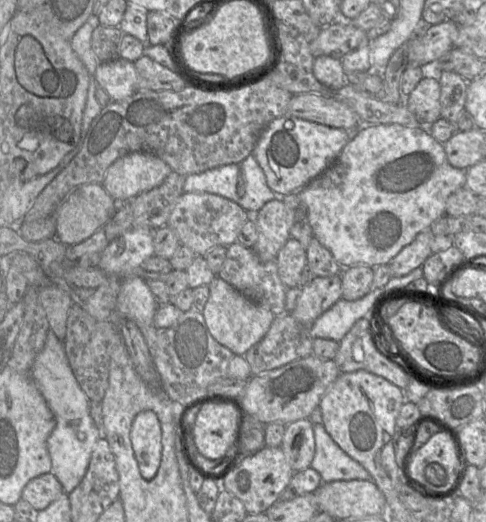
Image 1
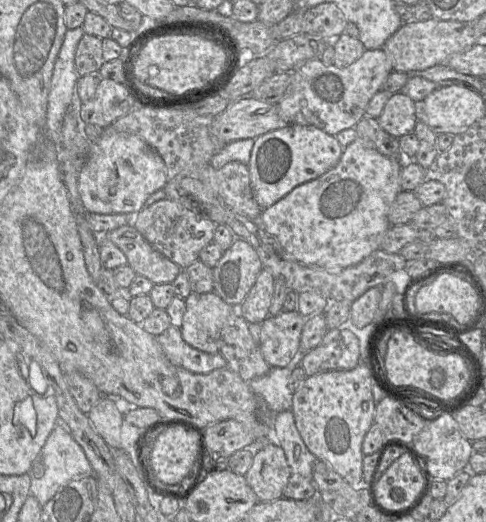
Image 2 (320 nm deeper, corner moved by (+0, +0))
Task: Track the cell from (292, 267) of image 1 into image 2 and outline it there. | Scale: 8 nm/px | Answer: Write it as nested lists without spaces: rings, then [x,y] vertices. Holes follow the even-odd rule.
[[[263,268],[249,293],[238,306],[238,313],[249,324],[260,324],[269,316],[274,293],[275,277]]]

